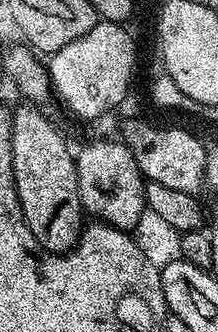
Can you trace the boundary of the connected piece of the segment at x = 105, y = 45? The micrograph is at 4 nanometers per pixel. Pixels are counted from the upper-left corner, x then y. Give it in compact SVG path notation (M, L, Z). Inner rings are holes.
M99 23L88 31L88 35L80 35L80 39L72 39L68 47L60 47L48 61L50 84L55 98L62 100L62 105L74 117L82 121L94 121L114 109L126 97L130 89L132 72L129 69L129 47L132 39L128 35L120 35L118 29L106 27Z

